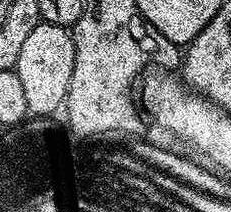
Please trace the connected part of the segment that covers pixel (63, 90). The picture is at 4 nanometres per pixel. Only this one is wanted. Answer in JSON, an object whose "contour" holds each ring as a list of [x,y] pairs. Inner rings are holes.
{"contour":[[[48,23],[37,25],[35,31],[31,31],[31,36],[23,42],[16,70],[20,81],[23,82],[23,95],[27,98],[30,114],[36,115],[38,118],[48,118],[55,114],[53,112],[56,109],[58,112],[64,106],[65,96],[71,87],[71,71],[75,71],[75,43],[72,32],[64,25]]]}

